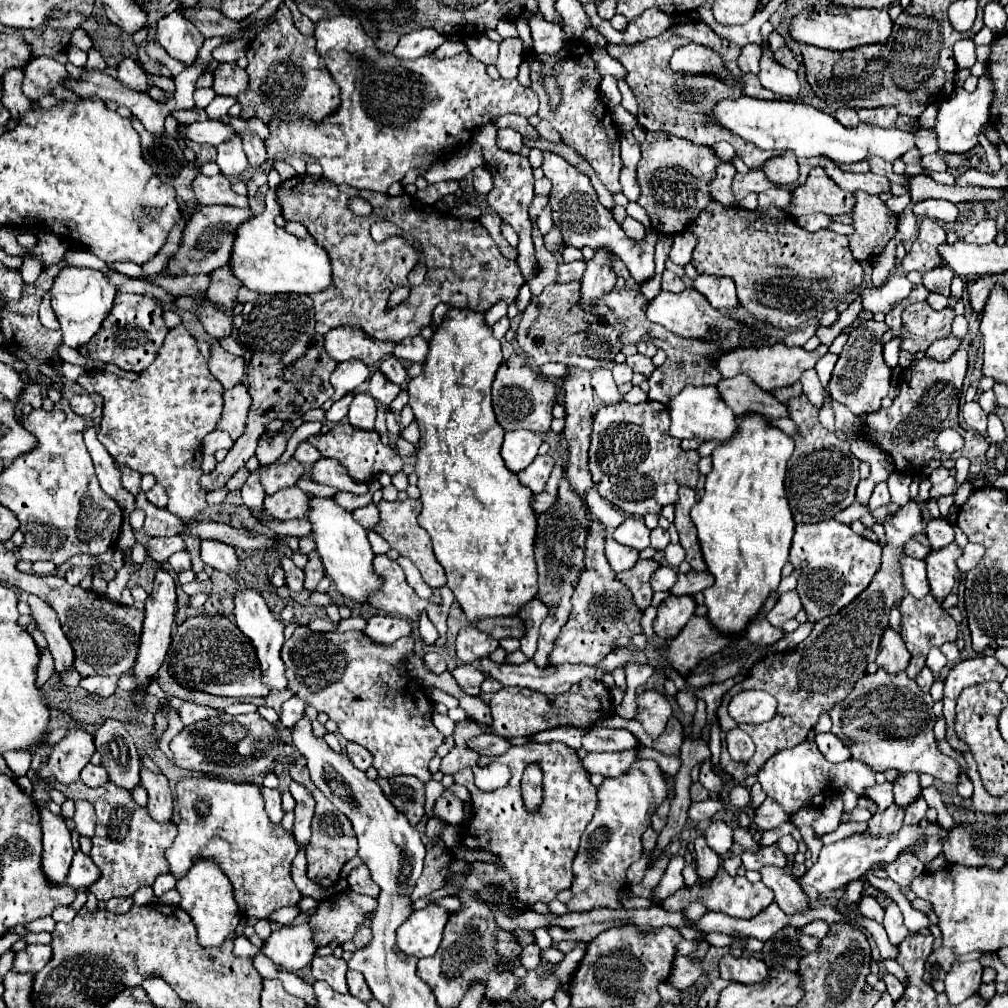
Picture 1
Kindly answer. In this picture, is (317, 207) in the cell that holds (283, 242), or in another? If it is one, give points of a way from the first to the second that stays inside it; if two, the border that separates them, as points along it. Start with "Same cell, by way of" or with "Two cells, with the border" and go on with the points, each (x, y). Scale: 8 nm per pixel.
Two cells, with the border (309, 237), (312, 237), (313, 241), (328, 254), (332, 271), (332, 284), (325, 290), (310, 295)

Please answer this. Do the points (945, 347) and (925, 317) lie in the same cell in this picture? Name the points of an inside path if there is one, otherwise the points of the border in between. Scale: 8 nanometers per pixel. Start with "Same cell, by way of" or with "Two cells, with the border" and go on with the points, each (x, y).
Two cells, with the border (925, 352), (927, 350), (927, 347), (930, 346), (930, 344), (934, 342), (934, 340), (937, 340), (938, 338), (948, 337), (951, 333)

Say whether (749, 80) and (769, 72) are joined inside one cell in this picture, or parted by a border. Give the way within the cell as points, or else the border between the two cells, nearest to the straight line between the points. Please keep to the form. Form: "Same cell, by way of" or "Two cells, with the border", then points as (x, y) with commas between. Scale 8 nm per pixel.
Two cells, with the border (757, 75), (760, 84), (766, 90), (770, 90), (770, 92), (776, 94), (778, 98)

